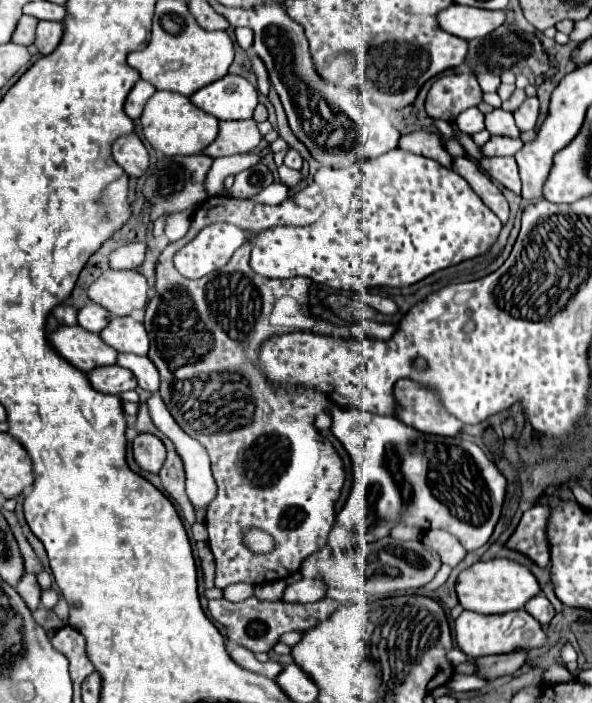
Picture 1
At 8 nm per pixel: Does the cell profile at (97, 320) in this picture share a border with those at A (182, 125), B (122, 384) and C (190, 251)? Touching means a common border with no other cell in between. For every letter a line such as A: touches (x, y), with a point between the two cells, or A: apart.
A: apart
B: apart
C: apart

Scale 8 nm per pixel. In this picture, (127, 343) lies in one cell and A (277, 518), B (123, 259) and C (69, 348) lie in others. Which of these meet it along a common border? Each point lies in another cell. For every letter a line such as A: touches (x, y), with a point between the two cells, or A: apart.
A: touches (148, 338)
B: apart
C: touches (108, 344)

